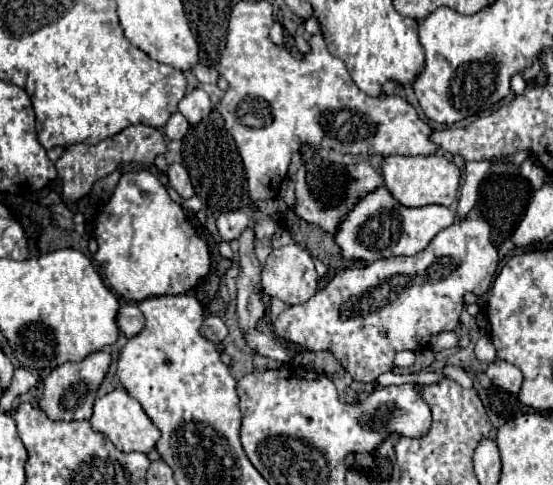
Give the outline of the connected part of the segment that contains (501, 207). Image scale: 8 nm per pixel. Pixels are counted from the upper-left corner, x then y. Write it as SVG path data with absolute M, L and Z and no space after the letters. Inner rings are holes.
M490 173L488 177L484 177L480 191L478 191L478 203L480 203L480 213L484 215L484 219L490 223L492 229L492 241L494 245L500 245L502 241L508 241L512 231L518 227L520 219L526 213L526 207L530 203L534 189L532 183L528 179L524 179L522 175L496 175Z

